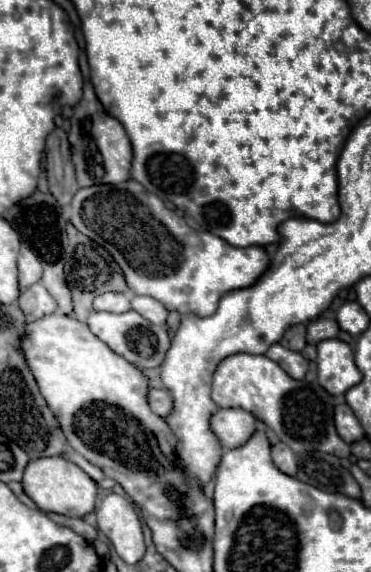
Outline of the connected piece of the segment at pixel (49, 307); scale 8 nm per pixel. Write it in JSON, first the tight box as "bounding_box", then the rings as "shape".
{"bounding_box":[18,284,58,320],"shape":[[[42,284],[30,286],[26,292],[22,292],[20,300],[18,300],[18,306],[24,310],[24,314],[30,320],[36,320],[36,318],[42,318],[46,314],[58,312],[56,300],[48,294],[48,290]]]}

